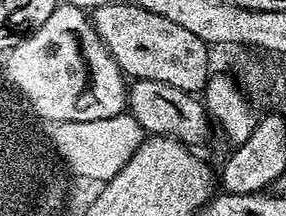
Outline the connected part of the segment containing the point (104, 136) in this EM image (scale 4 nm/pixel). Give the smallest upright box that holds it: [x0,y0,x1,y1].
[51,114,146,182]

